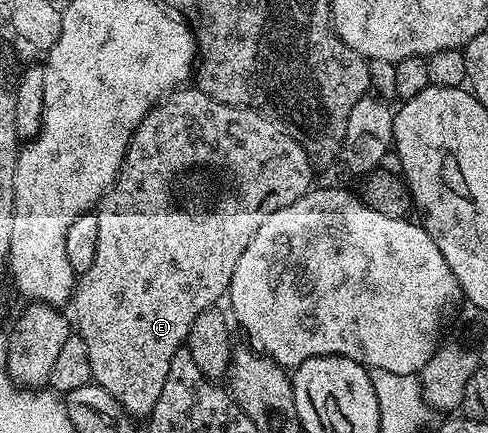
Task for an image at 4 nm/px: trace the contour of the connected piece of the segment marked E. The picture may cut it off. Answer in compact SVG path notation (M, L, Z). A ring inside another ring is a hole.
M185 85L167 95L152 108L152 112L138 125L138 129L132 134L132 140L124 160L120 166L120 172L116 175L116 181L108 188L104 198L98 204L95 215L98 219L97 249L94 252L94 261L90 269L76 280L72 292L70 307L76 310L74 315L74 327L86 341L86 349L90 352L90 369L92 370L92 382L97 383L122 409L133 417L147 417L152 414L154 405L158 405L158 397L162 393L162 385L166 385L166 373L170 373L170 361L174 361L174 353L178 353L188 341L190 325L194 325L194 317L198 313L213 310L216 303L228 294L228 286L234 277L234 265L238 265L238 257L250 245L250 237L258 233L258 228L270 213L278 213L278 209L286 209L286 205L294 205L298 197L302 197L313 186L312 183L313 160L308 158L306 149L290 137L290 133L274 119L253 111L250 107L235 107L226 105L222 101L214 101L206 93L197 91L195 86Z

